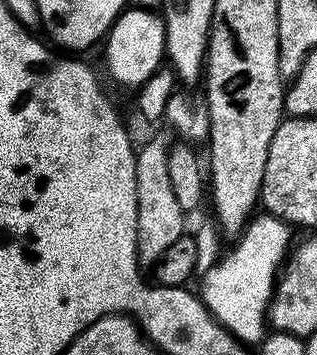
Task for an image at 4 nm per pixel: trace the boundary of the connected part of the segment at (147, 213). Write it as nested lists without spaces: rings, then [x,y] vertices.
[[[150,140],[136,152],[136,242],[138,258],[143,265],[154,266],[168,246],[184,234],[182,220],[184,213],[180,210],[180,202],[176,202],[172,194],[172,182],[168,182],[168,144],[162,140]]]

